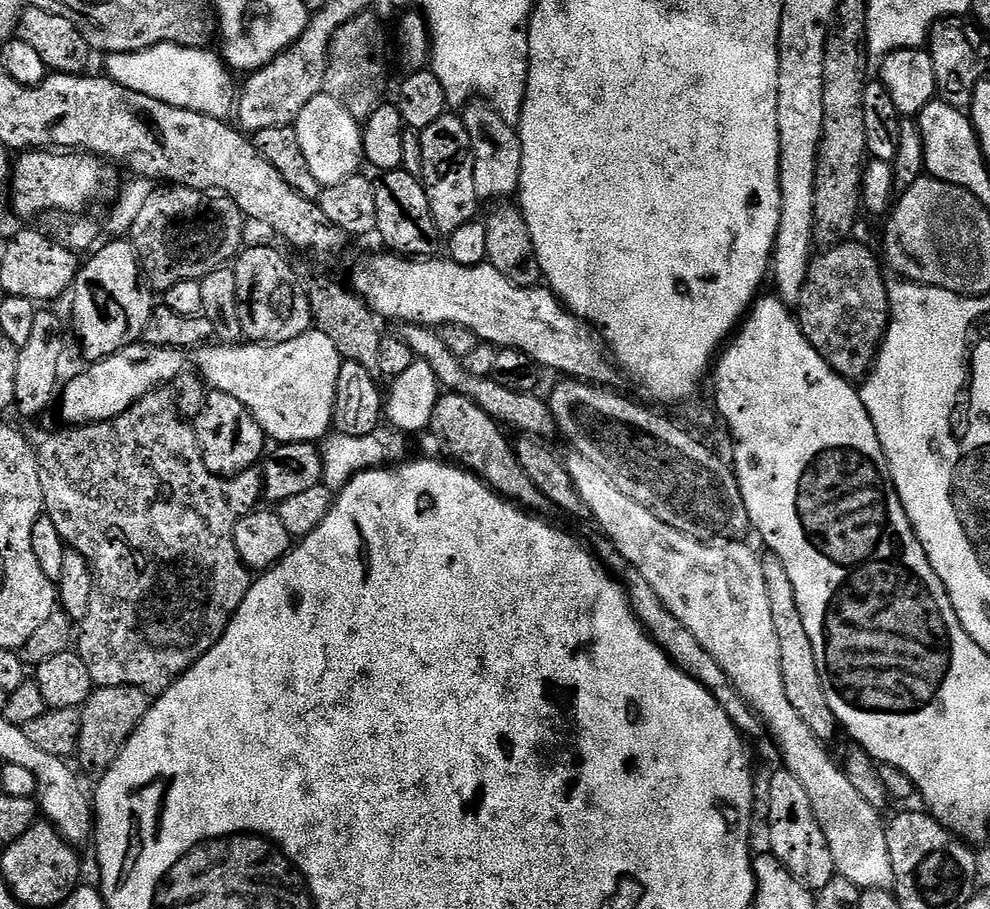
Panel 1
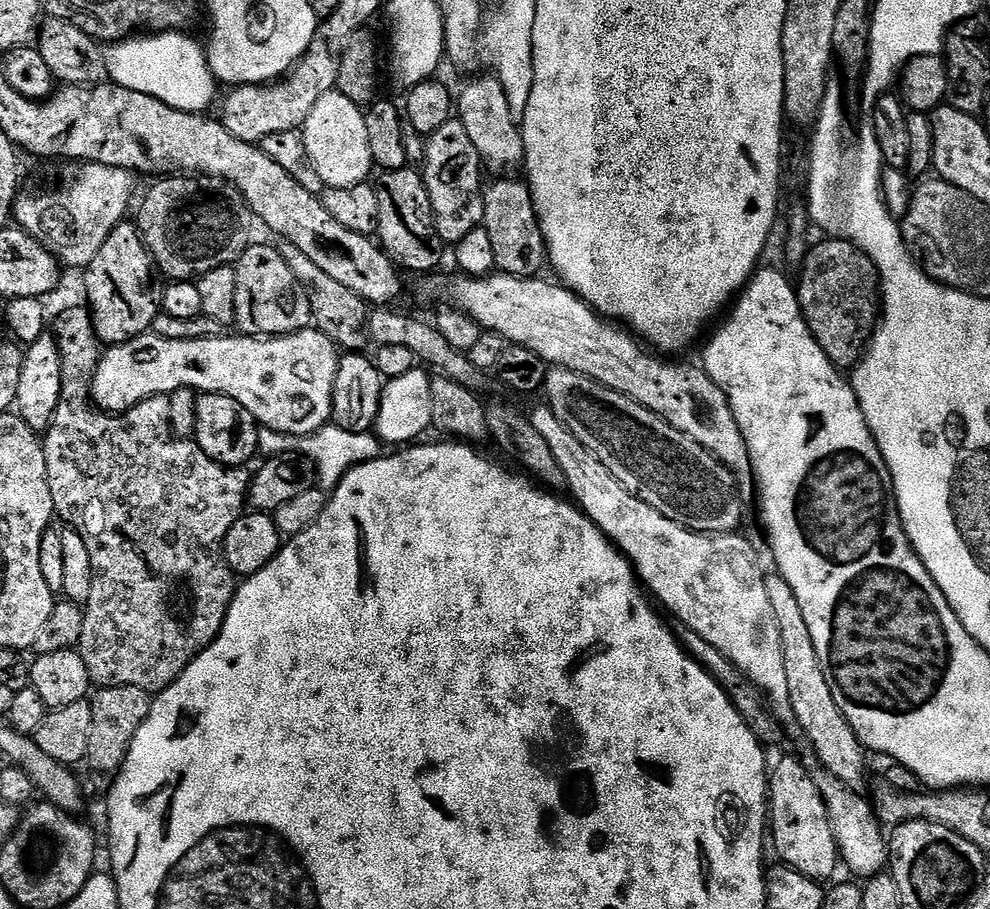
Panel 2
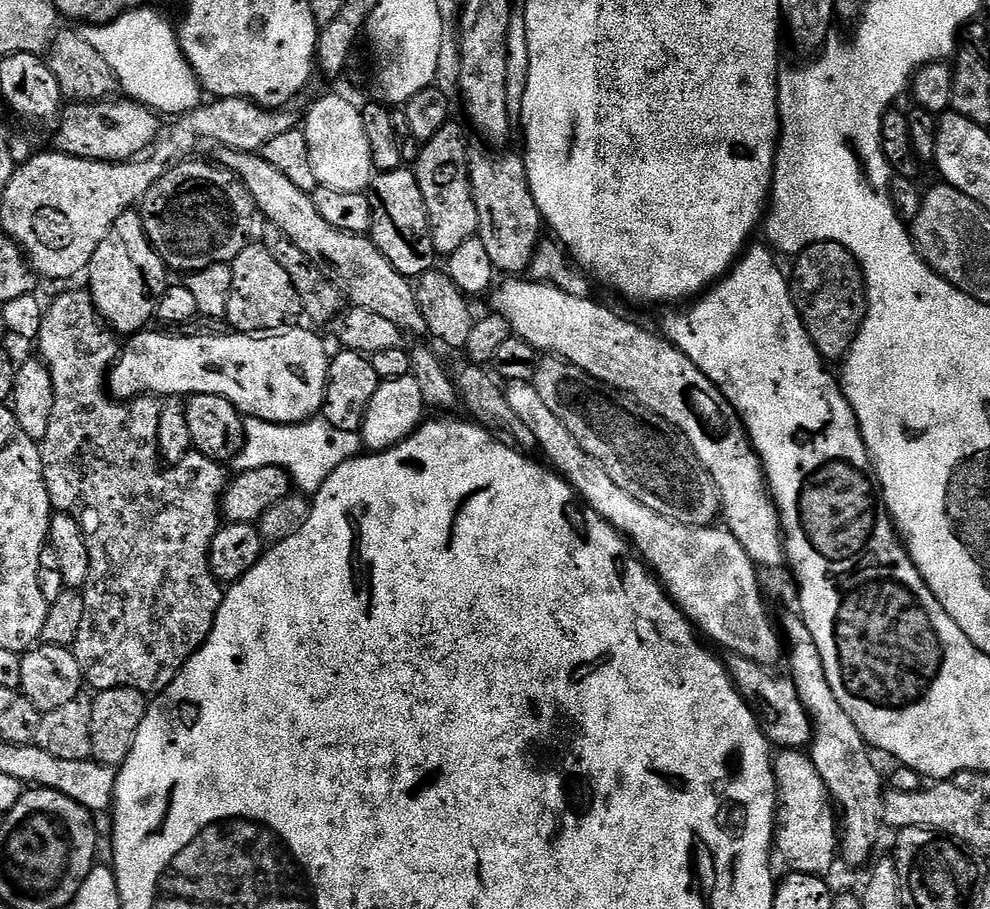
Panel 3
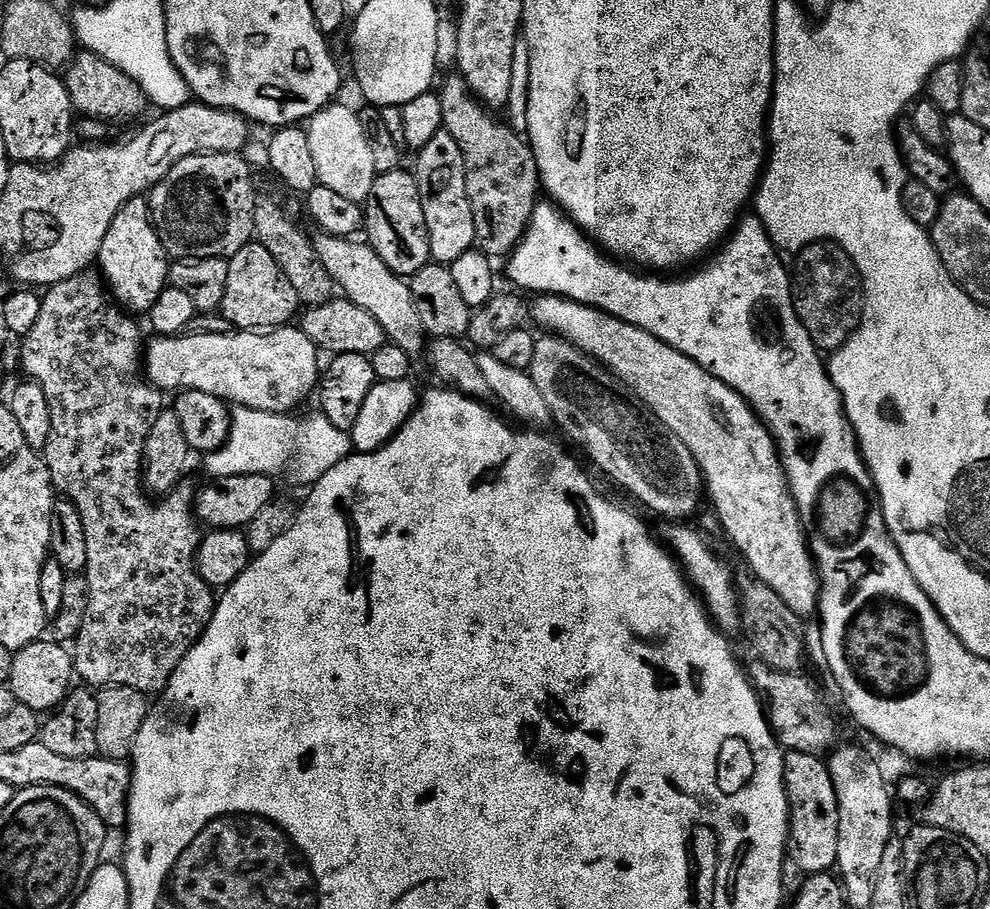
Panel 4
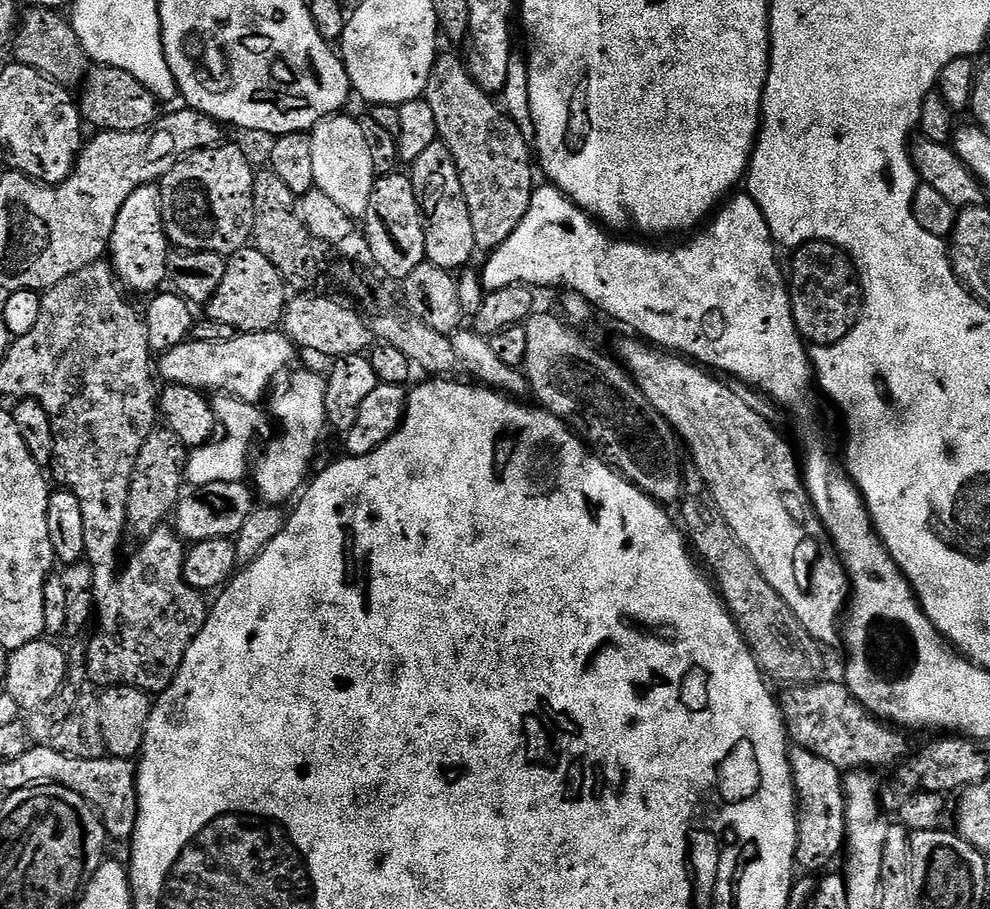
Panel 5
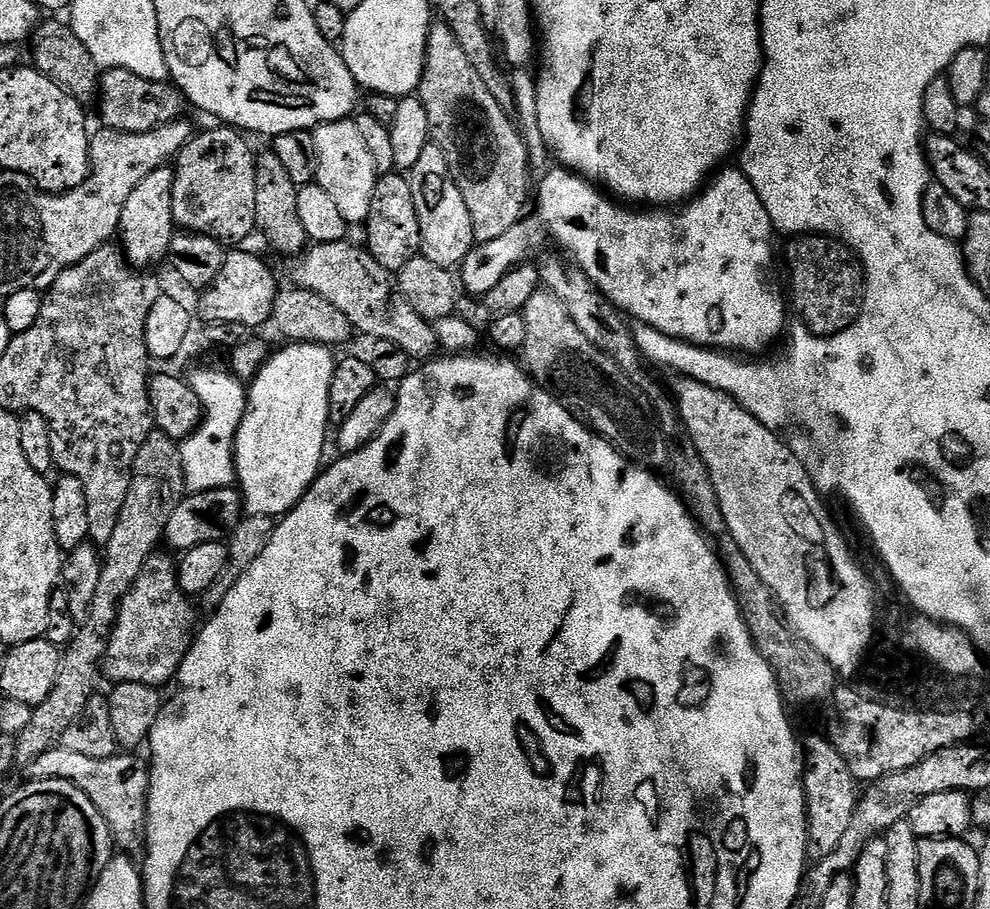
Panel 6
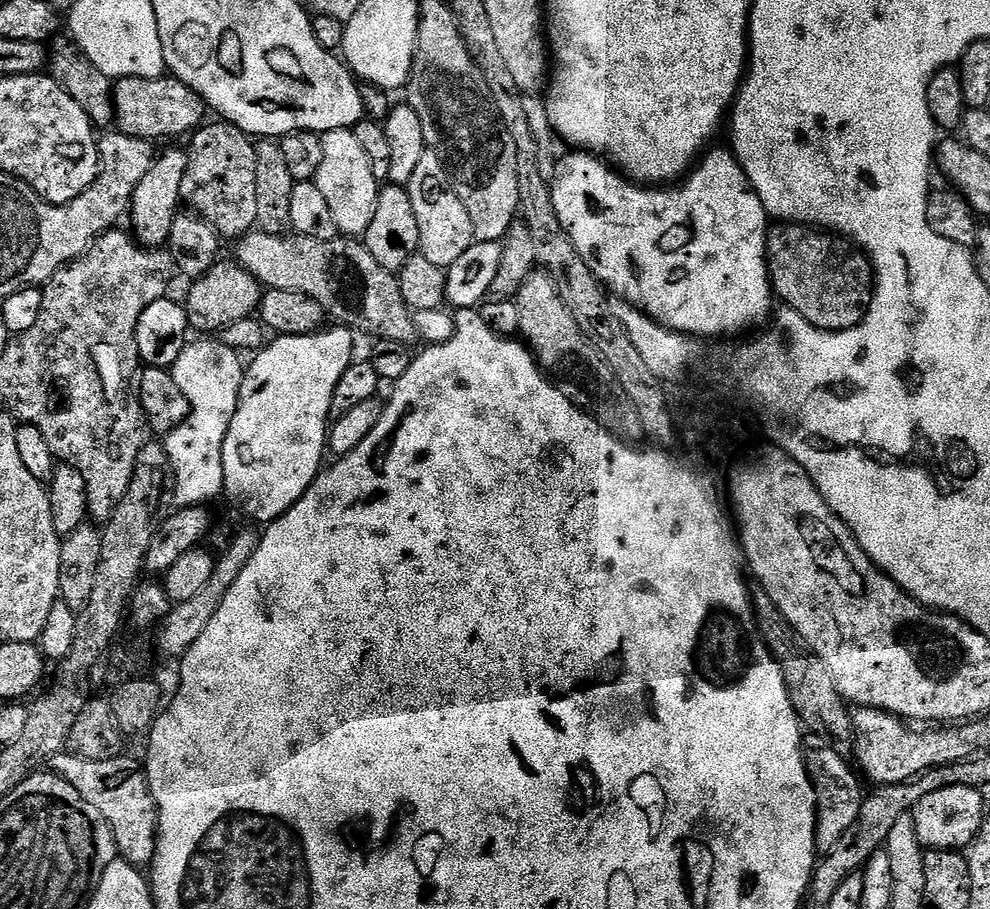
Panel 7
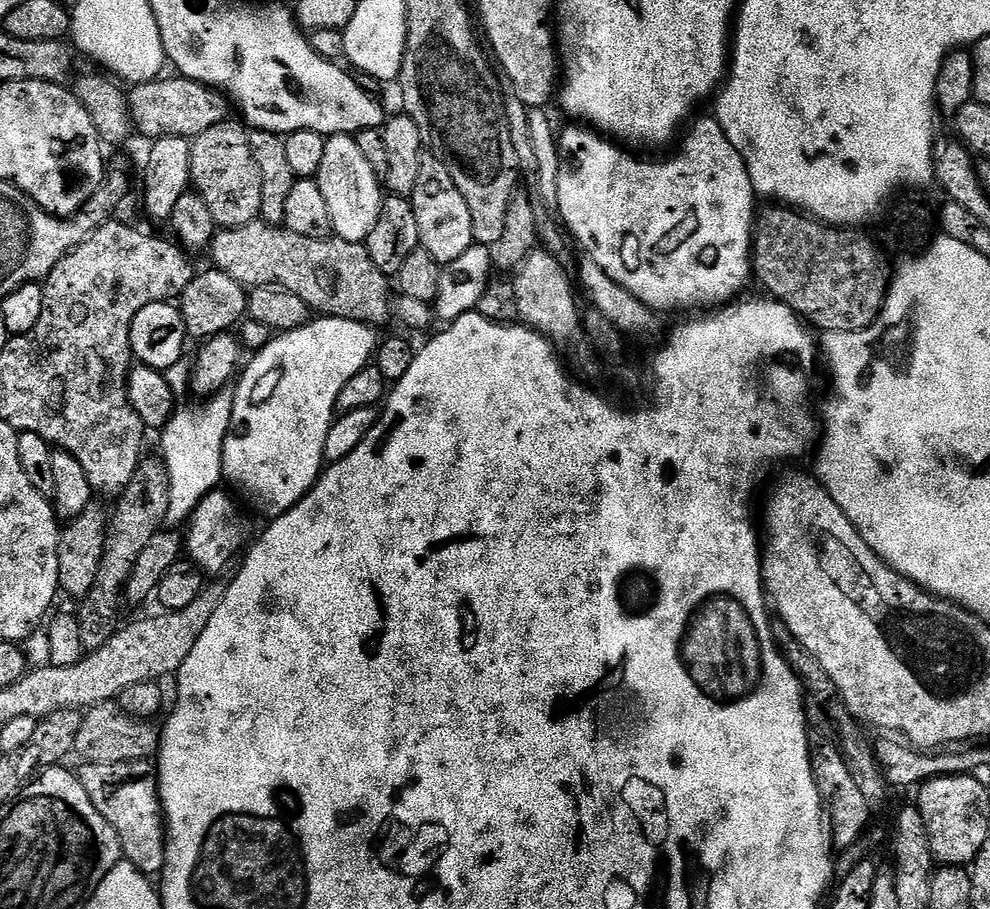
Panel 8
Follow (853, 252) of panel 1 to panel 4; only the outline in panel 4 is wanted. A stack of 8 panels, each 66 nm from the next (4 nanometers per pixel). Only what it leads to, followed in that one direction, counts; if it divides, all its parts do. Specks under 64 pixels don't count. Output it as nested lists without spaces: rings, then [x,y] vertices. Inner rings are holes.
[[[810,242],[800,252],[795,253],[794,260],[796,265],[791,265],[790,268],[794,310],[821,353],[834,353],[855,334],[860,321],[864,319],[864,283],[860,280],[856,262],[838,244],[831,242]]]

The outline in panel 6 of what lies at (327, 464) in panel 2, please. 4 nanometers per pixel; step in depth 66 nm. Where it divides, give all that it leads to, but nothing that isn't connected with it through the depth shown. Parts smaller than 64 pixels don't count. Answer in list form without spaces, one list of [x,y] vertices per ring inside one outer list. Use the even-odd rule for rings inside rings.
[[[196,368],[190,375],[190,383],[204,407],[204,421],[194,434],[180,444],[185,489],[193,493],[233,487],[237,483],[236,435],[238,426],[242,426],[244,412],[248,409],[245,381],[228,370]]]

